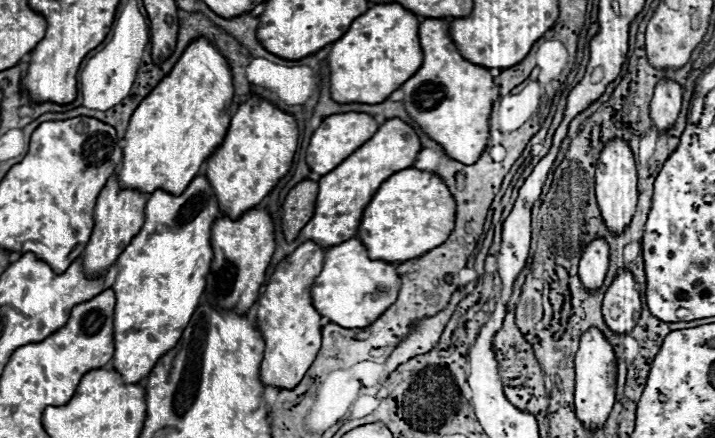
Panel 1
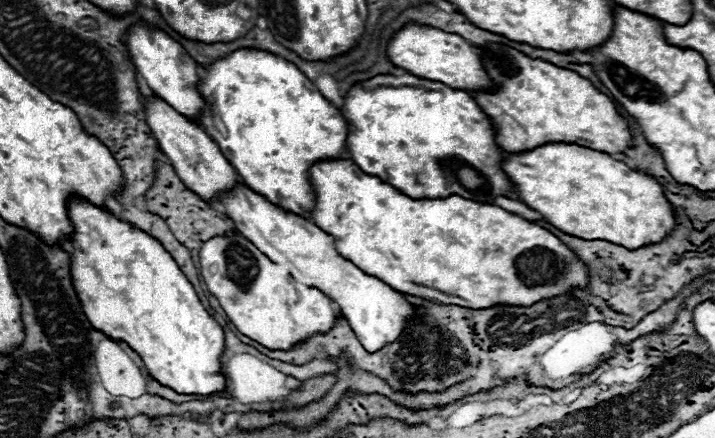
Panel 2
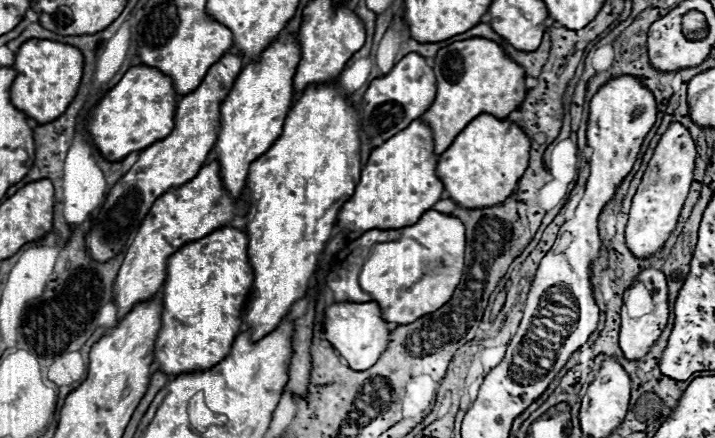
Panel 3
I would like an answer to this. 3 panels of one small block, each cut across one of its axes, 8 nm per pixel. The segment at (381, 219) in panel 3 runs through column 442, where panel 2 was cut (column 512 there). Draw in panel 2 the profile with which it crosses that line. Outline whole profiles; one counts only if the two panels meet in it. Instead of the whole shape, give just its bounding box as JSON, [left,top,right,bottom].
[340,80,514,202]

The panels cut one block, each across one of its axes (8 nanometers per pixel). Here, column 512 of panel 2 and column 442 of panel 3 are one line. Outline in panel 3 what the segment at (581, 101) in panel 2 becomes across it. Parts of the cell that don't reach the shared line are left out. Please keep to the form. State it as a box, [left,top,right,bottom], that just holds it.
[422,38,526,154]

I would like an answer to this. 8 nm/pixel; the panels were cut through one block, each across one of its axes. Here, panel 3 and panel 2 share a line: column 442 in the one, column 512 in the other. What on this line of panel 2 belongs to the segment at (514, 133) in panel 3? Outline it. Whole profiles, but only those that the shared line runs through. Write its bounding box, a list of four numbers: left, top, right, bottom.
[502,142,674,250]

